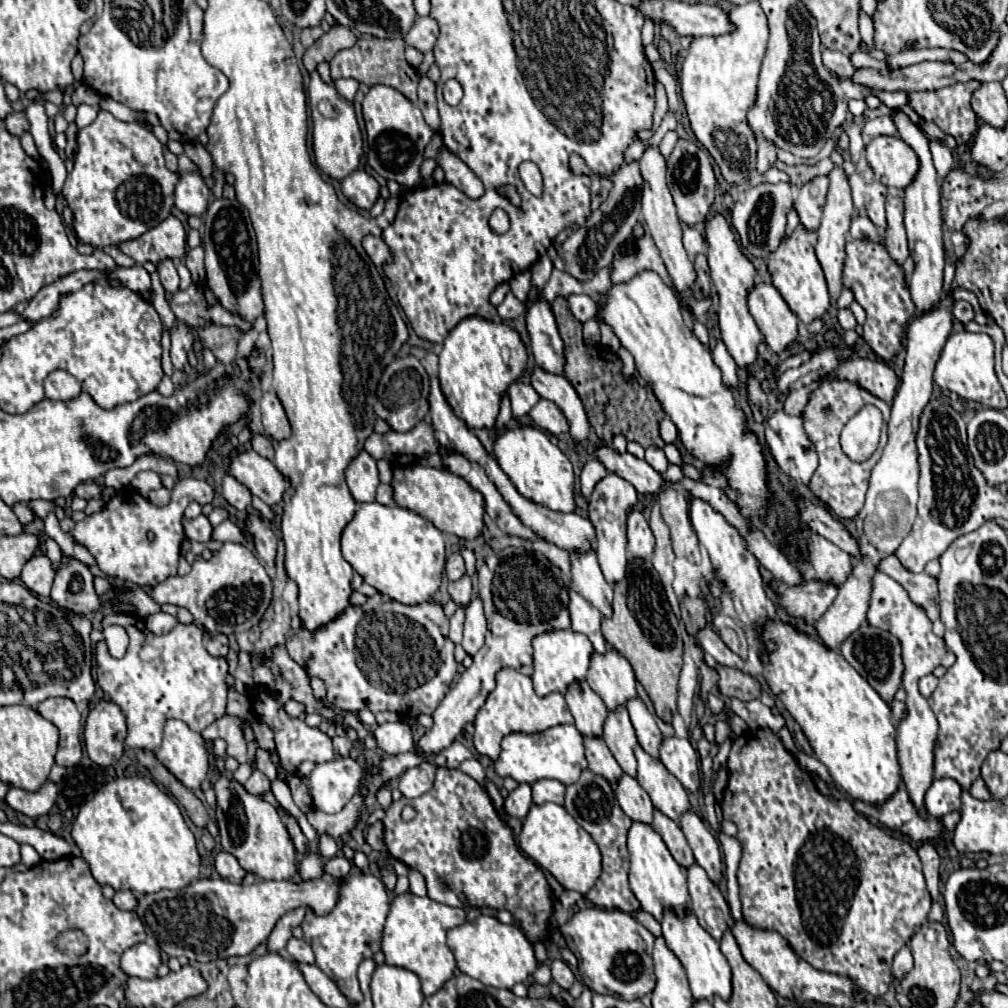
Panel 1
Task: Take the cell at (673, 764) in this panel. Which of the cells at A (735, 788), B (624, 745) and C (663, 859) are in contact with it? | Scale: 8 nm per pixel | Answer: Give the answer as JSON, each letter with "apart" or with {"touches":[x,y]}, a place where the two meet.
{"A":"apart","B":"apart","C":"apart"}

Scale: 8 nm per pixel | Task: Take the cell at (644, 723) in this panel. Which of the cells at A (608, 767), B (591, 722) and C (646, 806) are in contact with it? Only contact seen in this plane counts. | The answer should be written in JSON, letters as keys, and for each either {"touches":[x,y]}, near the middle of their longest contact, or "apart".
{"A":"apart","B":"apart","C":"apart"}

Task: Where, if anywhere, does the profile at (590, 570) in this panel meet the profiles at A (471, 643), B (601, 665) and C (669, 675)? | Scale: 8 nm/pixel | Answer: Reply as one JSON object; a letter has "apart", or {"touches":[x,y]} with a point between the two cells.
{"A":"apart","B":"apart","C":{"touches":[611,605]}}

